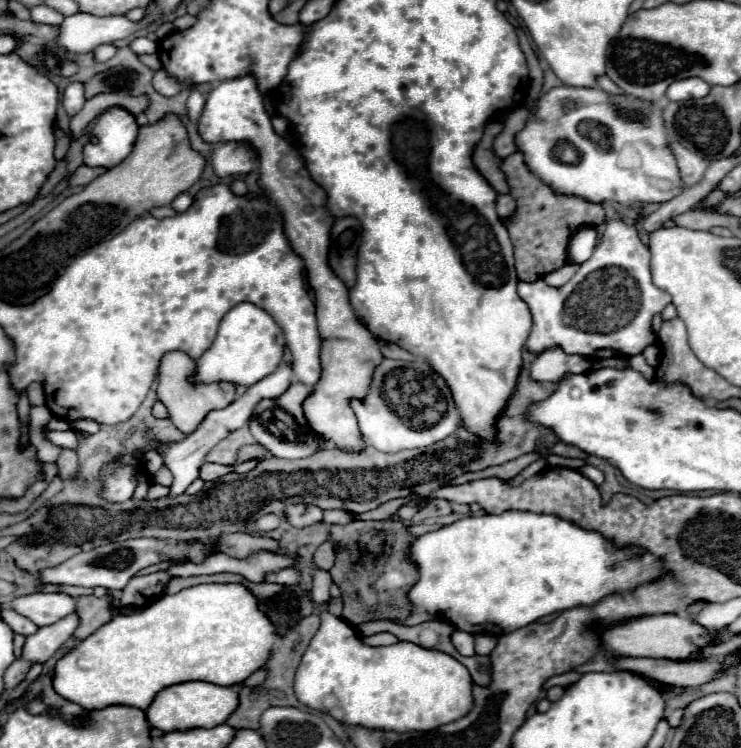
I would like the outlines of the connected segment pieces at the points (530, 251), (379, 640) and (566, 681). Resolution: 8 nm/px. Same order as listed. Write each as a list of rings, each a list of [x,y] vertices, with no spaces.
[[[520,152],[504,158],[500,168],[506,174],[510,194],[516,200],[516,212],[508,220],[502,220],[512,238],[516,274],[520,282],[536,282],[542,276],[560,270],[568,262],[568,244],[574,232],[578,232],[580,228],[604,224],[606,214],[600,204],[552,192],[526,168]]]
[[[380,632],[380,634],[374,634],[374,636],[366,636],[366,638],[362,638],[366,644],[370,644],[370,646],[388,646],[388,644],[396,644],[398,640],[396,640],[396,636],[392,636],[392,634],[388,634],[388,632]]]
[[[572,670],[572,672],[560,674],[560,676],[552,676],[552,678],[550,678],[550,680],[548,680],[548,682],[546,682],[542,688],[544,688],[544,690],[548,690],[548,688],[552,688],[552,686],[564,686],[564,688],[566,688],[566,686],[574,684],[578,678],[580,678],[580,674]]]

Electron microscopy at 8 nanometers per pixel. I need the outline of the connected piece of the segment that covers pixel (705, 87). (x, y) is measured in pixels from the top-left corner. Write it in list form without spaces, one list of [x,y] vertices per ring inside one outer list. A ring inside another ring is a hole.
[[[684,78],[678,80],[676,84],[668,86],[666,98],[676,102],[676,100],[690,100],[690,98],[702,98],[706,96],[710,90],[710,84],[700,80],[700,78]]]

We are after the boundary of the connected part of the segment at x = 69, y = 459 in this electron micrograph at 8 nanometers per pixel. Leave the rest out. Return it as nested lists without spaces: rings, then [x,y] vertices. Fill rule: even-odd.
[[[62,450],[58,458],[60,478],[68,480],[68,476],[76,476],[76,452],[74,450]]]

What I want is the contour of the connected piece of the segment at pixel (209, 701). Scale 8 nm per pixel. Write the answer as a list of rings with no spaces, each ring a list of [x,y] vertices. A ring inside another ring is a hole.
[[[184,682],[174,684],[156,694],[152,704],[146,710],[148,724],[162,732],[186,732],[192,728],[214,728],[224,724],[226,718],[238,706],[238,692],[232,688],[208,684],[208,682]]]

